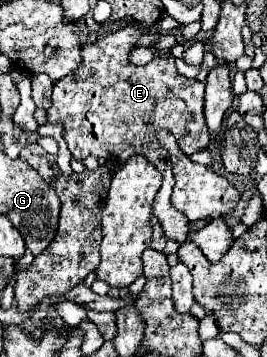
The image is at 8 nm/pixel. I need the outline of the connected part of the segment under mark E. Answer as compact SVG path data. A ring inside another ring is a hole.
M135 26L121 28L97 42L83 44L81 66L63 76L53 86L51 108L47 110L49 124L63 124L63 138L69 152L77 160L89 156L97 160L127 160L133 154L143 154L163 176L163 184L153 202L153 214L161 222L165 238L177 242L187 240L187 218L171 206L173 172L167 162L167 150L159 144L157 132L169 130L179 148L191 156L209 146L211 136L203 116L203 94L205 84L199 80L183 78L175 68L173 56L157 56L145 66L129 62L129 54L137 48L141 30ZM121 150L121 156L117 154Z

